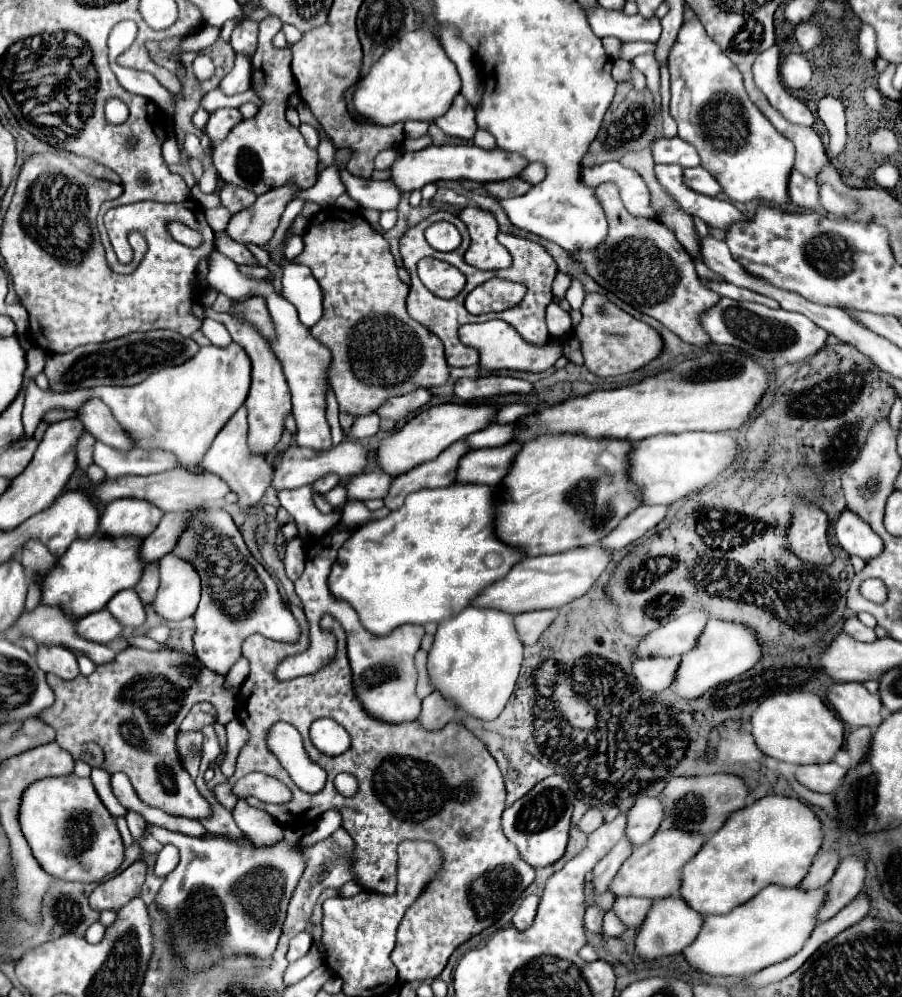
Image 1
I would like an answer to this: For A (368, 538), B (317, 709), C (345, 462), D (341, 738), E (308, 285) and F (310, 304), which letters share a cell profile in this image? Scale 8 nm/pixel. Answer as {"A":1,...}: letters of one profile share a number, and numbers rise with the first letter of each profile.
{"A":1,"B":2,"C":3,"D":4,"E":5,"F":5}

